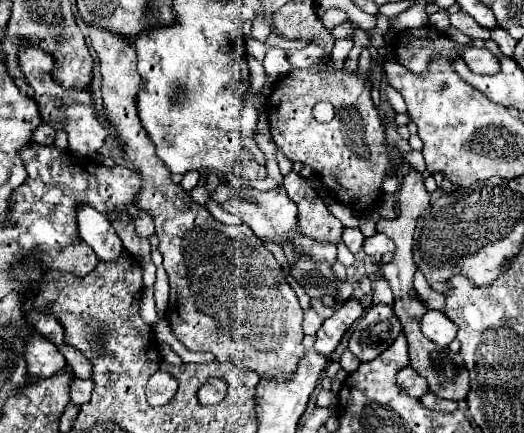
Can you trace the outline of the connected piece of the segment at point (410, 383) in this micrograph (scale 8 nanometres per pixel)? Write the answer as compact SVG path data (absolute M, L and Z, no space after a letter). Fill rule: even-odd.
M406 366L396 374L396 384L412 398L422 398L422 394L428 390L424 378L420 378L416 370L412 370L412 366Z

